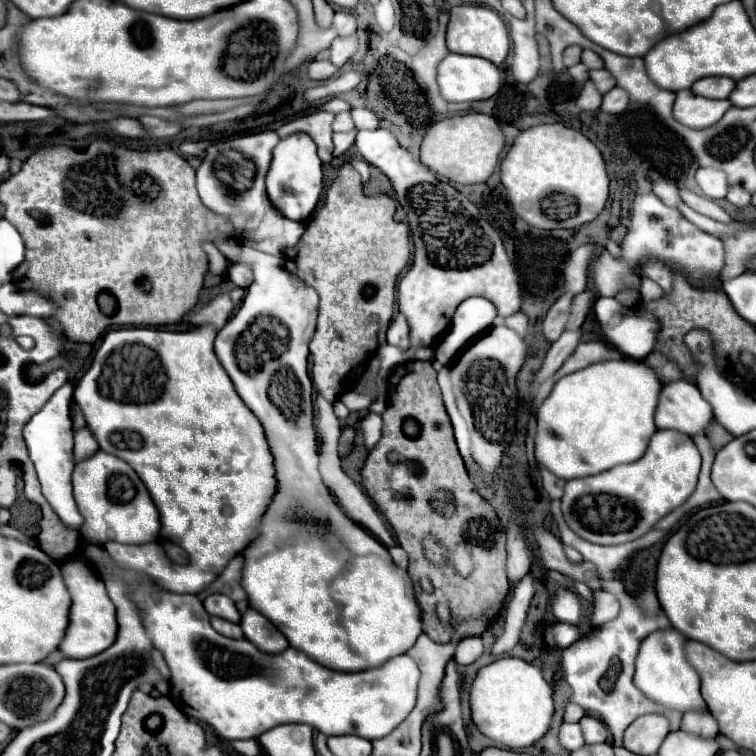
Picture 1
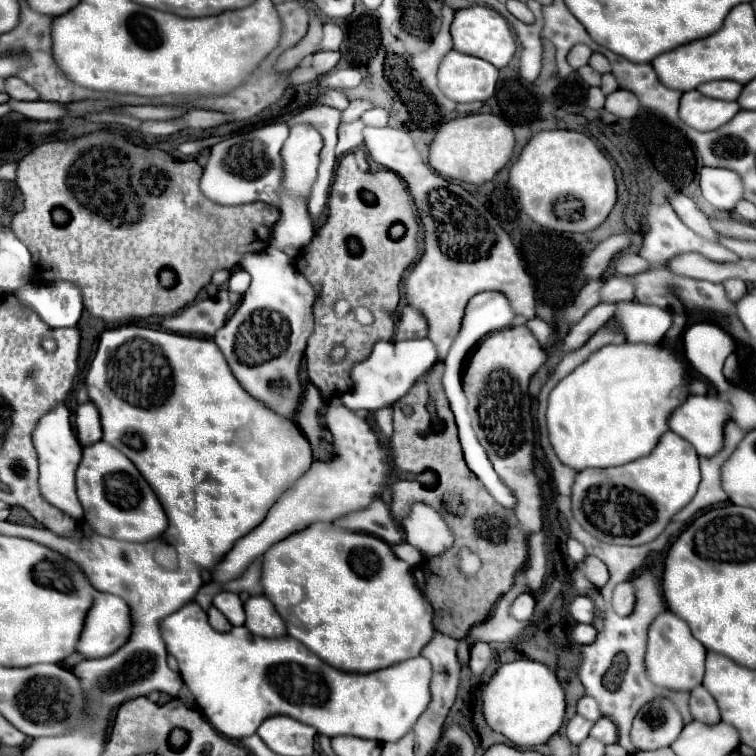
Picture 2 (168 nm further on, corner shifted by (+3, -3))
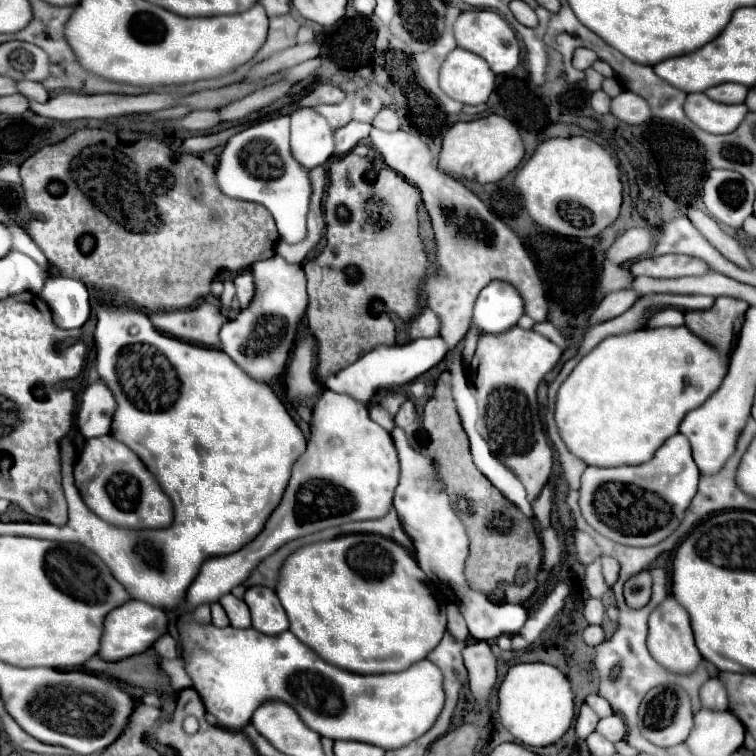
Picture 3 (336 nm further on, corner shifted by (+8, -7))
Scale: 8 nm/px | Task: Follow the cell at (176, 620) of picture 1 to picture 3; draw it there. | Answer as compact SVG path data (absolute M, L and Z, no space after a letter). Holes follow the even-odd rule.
M190 620L180 626L178 630L180 654L186 664L186 672L192 680L192 688L204 702L208 714L216 718L222 728L228 730L242 730L258 706L270 700L282 700L284 704L292 706L298 716L304 720L308 728L326 736L330 740L360 740L368 744L376 744L384 750L394 750L416 736L422 736L440 714L444 706L444 690L442 690L442 672L430 660L420 660L412 664L408 670L398 674L352 674L344 672L316 656L310 648L306 648L290 630L278 636L266 636L256 632L254 628L216 628L212 624L200 624Z

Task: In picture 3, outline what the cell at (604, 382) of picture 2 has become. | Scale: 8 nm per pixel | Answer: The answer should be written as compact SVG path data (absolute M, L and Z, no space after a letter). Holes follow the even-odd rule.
M686 326L680 328L654 328L654 330L636 330L630 334L620 334L620 336L610 336L606 340L602 340L590 354L586 354L578 366L572 370L572 374L562 382L562 386L558 388L556 394L556 412L554 412L554 420L560 432L560 438L564 440L566 448L578 456L586 466L598 466L598 468L614 468L614 466L622 466L622 464L642 464L648 462L654 452L660 448L660 444L678 432L678 424L682 422L682 418L686 416L686 412L690 412L692 408L698 408L712 392L716 392L716 388L720 386L722 378L726 376L728 370L728 356L720 356L720 352L716 348L712 348L710 344L706 344L704 340L700 340L698 336L694 336L692 332L688 332Z

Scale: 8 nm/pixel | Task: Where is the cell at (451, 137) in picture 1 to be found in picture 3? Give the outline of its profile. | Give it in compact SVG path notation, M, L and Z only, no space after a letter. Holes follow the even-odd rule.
M490 114L472 122L458 122L446 130L442 138L442 150L438 156L438 168L450 176L476 180L480 184L498 182L512 172L524 158L524 144L516 126L502 116Z

